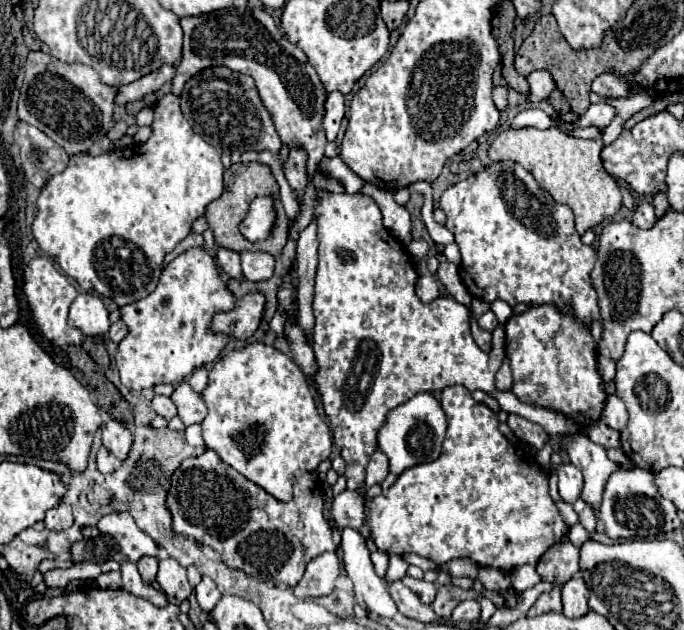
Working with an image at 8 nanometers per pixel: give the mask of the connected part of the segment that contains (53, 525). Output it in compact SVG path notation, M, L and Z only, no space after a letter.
M60 502L56 508L46 512L44 524L48 530L66 530L72 526L72 510L64 502Z

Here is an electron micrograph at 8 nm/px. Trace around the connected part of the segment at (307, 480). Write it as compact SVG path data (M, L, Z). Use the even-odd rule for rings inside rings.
M206 450L202 456L186 458L176 468L166 492L166 508L172 514L176 534L214 548L230 568L290 588L300 582L310 560L336 550L330 524L324 518L322 488L312 472L296 480L296 494L290 502L280 502L224 464L216 452Z

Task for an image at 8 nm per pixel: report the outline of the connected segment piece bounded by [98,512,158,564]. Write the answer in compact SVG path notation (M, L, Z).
M128 512L104 516L98 522L98 530L102 534L114 536L122 554L126 554L132 564L136 564L142 556L158 556L156 542L148 534L142 534L142 530L136 526Z

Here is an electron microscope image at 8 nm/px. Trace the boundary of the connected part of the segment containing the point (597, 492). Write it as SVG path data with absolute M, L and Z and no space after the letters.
M562 434L560 438L562 438L562 450L566 452L568 460L584 474L582 498L588 500L588 504L592 504L594 508L598 508L604 484L608 476L618 468L618 464L610 462L606 450L594 444L592 440L588 440L588 436L584 434L578 436Z

